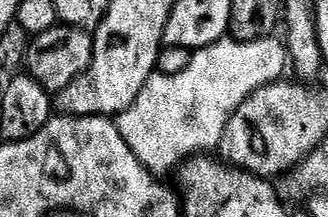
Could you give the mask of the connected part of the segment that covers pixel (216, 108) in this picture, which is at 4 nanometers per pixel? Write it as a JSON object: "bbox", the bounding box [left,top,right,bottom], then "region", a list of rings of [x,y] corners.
{"bbox":[115,37,287,177],"region":[[[226,37],[209,47],[194,51],[191,65],[187,65],[183,73],[153,74],[147,85],[143,85],[139,97],[135,97],[135,101],[122,115],[116,116],[115,122],[123,141],[127,141],[131,153],[135,153],[137,160],[154,175],[165,177],[169,167],[165,163],[157,163],[157,147],[161,151],[166,151],[171,158],[177,159],[176,161],[191,159],[195,155],[220,148],[227,121],[231,121],[239,105],[243,105],[243,101],[247,101],[247,97],[251,97],[251,93],[255,93],[260,87],[278,82],[284,76],[281,75],[284,71],[287,71],[287,48],[280,38],[270,37],[241,43],[237,39]]]}

